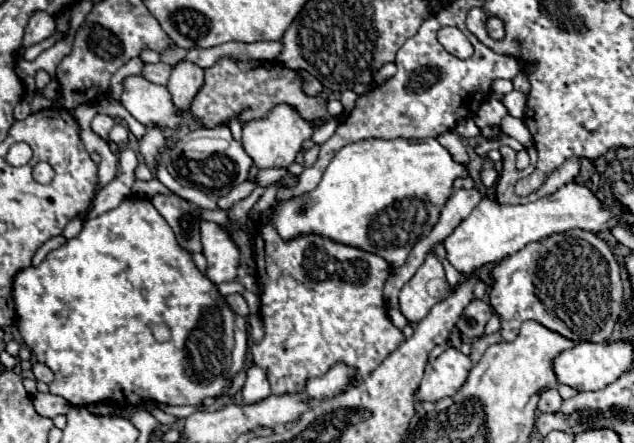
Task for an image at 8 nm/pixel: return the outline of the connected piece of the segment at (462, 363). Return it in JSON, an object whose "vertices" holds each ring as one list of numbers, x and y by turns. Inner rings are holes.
{"vertices":[[449,347,435,361,427,363,423,381,417,389,417,399,435,403,439,399,455,395,467,381,471,367,473,361,467,355,463,355,455,347]]}

